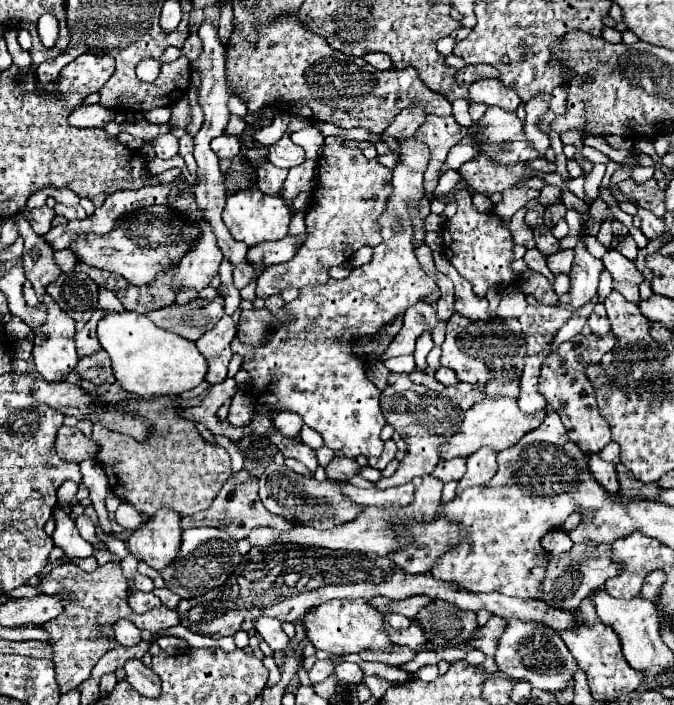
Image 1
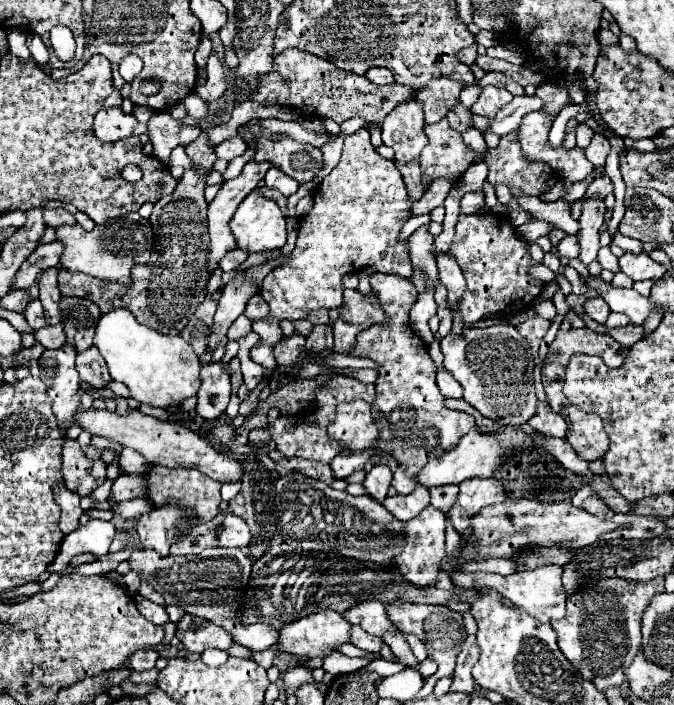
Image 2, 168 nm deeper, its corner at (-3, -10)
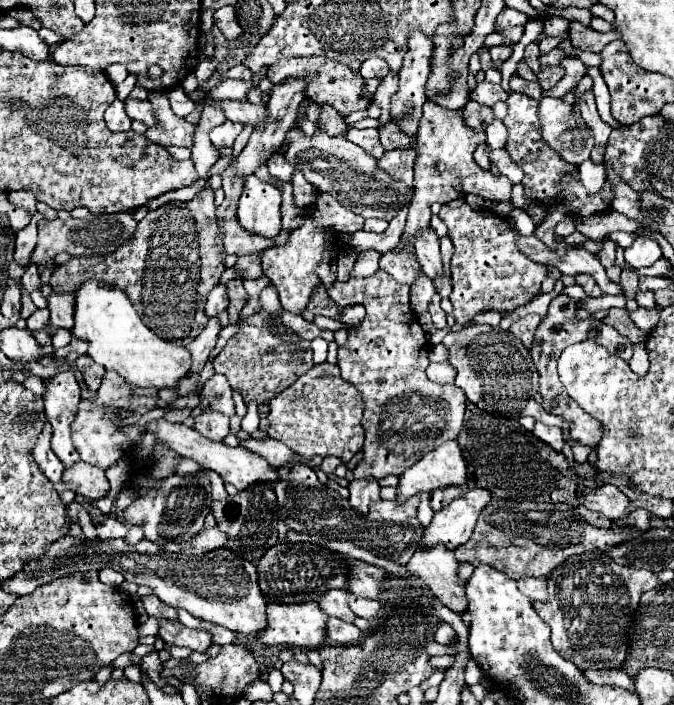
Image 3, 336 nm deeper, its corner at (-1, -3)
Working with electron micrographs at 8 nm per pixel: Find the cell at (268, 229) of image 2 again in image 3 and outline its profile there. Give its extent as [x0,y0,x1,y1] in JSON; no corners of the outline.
[236,175,282,239]

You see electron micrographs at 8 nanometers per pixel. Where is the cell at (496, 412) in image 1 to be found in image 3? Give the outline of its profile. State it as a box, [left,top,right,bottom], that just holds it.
[398,439,466,501]

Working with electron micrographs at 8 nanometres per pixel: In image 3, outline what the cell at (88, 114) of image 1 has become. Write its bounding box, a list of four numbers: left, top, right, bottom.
[104,99,132,131]

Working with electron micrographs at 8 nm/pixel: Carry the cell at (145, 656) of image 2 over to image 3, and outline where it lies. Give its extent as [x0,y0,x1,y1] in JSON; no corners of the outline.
[140,651,166,687]

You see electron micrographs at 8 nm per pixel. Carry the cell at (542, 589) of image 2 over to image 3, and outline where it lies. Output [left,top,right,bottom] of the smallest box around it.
[518,577,548,601]

